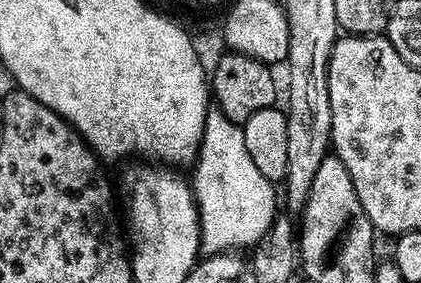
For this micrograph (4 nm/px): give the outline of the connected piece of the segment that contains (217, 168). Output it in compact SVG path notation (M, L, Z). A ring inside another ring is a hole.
M218 109L209 110L204 122L195 171L190 186L196 197L196 212L200 215L201 254L207 257L255 247L278 216L277 188L254 166L246 149L243 126L230 121L230 117Z

